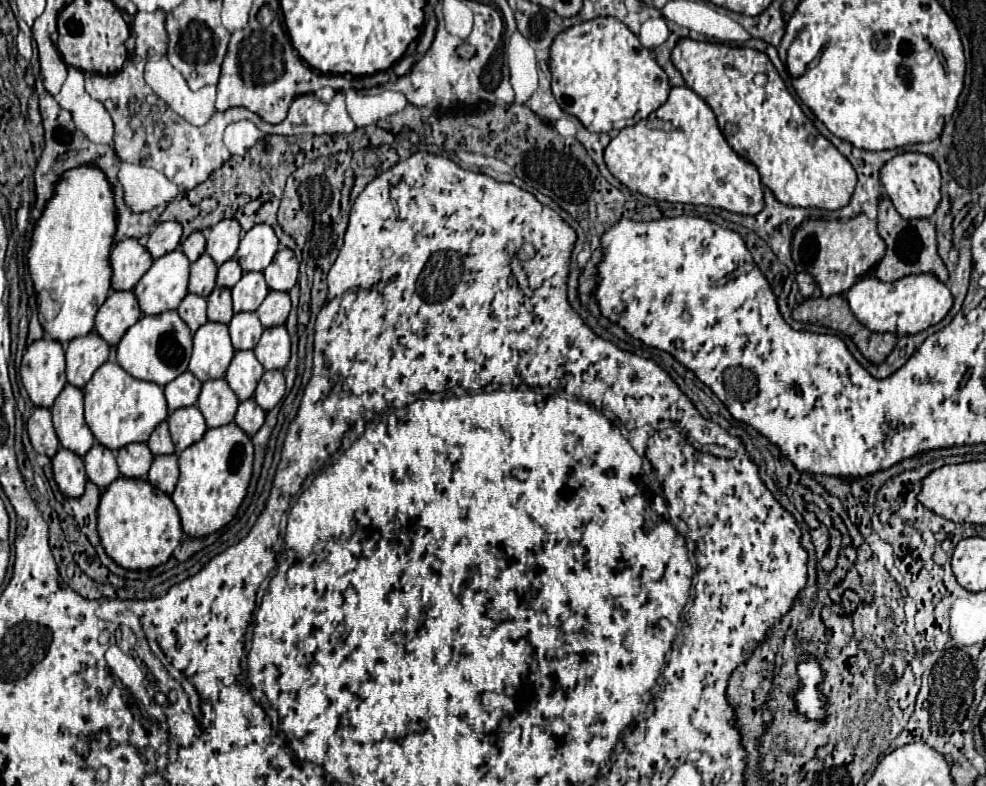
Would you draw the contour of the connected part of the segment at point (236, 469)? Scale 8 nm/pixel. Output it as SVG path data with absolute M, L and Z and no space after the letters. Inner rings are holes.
M236 423L208 429L200 441L180 453L180 479L170 497L178 507L182 529L190 537L206 537L236 515L252 477L252 459L254 449L250 435L246 435Z

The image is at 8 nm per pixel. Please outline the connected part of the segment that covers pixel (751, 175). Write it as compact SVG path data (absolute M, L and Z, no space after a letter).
M686 85L672 87L668 101L664 105L660 105L654 113L650 113L646 119L638 121L636 125L620 129L618 135L614 135L612 141L608 143L604 151L604 161L608 165L608 171L622 185L656 201L710 205L742 215L756 215L764 207L764 189L760 183L758 169L746 159L742 159L726 143L722 131L718 129L714 111L700 95L696 95Z

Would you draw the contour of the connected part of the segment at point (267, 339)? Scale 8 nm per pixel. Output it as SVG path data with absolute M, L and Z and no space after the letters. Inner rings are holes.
M268 327L264 329L258 345L254 347L258 361L264 369L284 369L290 359L290 337L286 327Z

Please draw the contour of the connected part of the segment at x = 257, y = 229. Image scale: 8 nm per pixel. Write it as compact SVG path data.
M258 223L242 235L236 257L244 271L264 271L270 265L276 251L278 237L274 229L266 223Z

